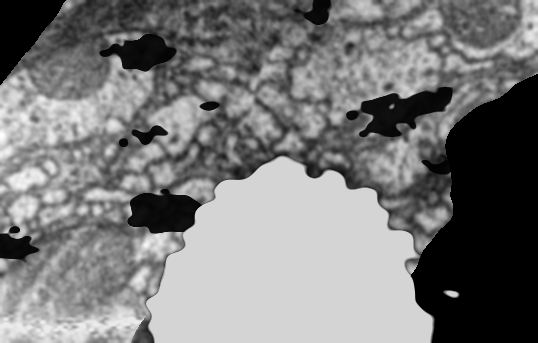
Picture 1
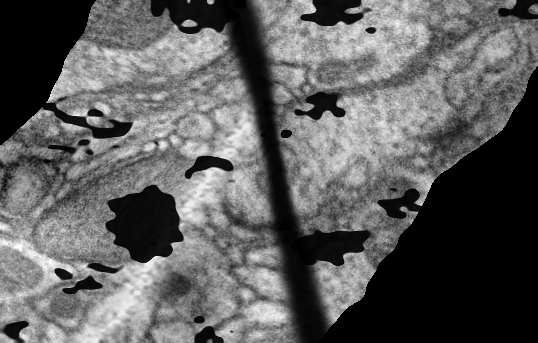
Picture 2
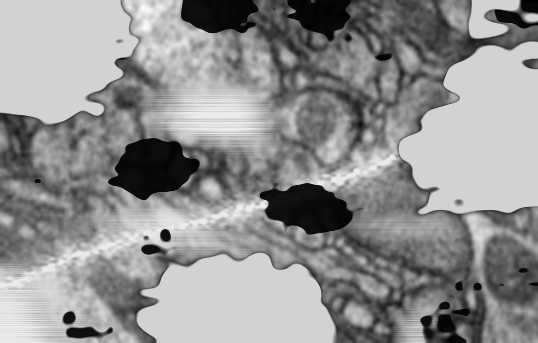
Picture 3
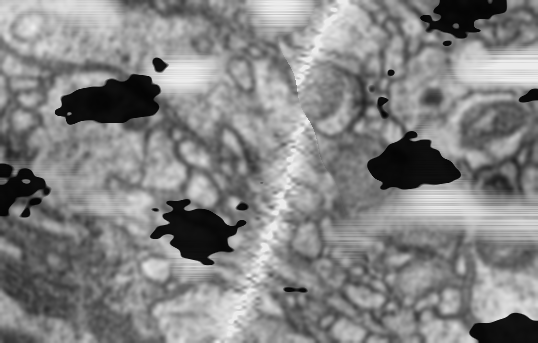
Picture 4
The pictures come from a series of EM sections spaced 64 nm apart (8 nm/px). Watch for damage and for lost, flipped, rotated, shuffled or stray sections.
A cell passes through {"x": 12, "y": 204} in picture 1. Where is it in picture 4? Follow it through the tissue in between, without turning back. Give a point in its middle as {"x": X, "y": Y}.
{"x": 359, "y": 294}

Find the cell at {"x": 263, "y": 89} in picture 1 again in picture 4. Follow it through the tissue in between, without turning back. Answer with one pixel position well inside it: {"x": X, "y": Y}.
{"x": 166, "y": 172}

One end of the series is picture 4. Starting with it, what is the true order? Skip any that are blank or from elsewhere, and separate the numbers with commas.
4, 3, 2, 1

